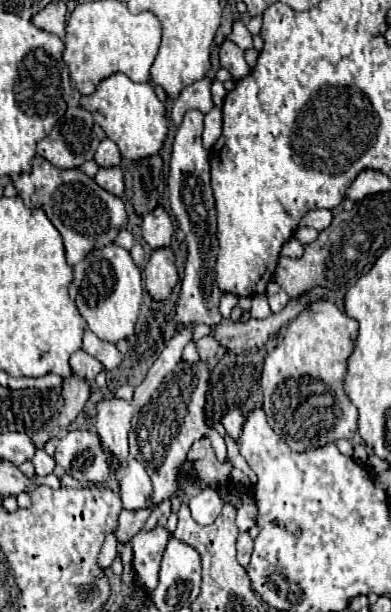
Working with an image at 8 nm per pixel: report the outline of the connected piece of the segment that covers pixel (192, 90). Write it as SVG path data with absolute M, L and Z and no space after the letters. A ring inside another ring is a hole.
M201 79L191 83L181 91L181 95L173 101L171 107L171 119L175 125L181 125L183 115L189 109L199 109L201 113L207 113L213 107L211 103L211 79Z

